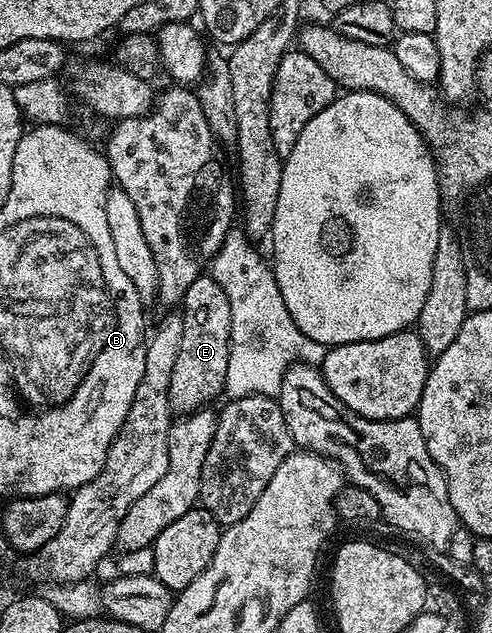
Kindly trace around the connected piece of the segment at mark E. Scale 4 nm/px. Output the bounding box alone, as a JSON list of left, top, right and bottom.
[170,274,232,414]

